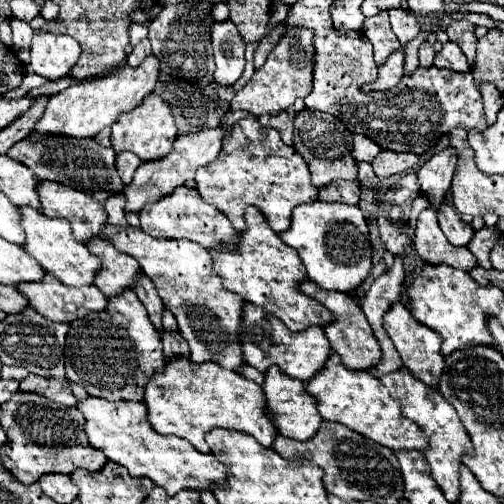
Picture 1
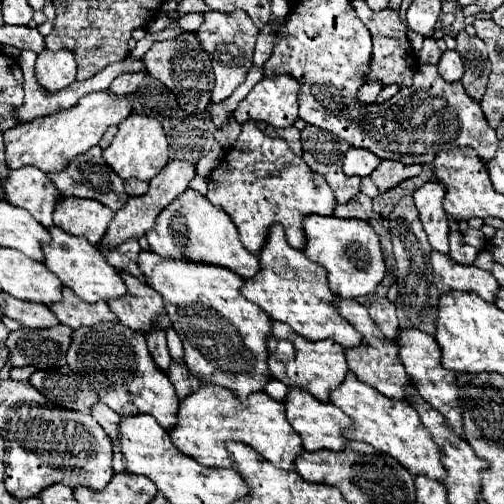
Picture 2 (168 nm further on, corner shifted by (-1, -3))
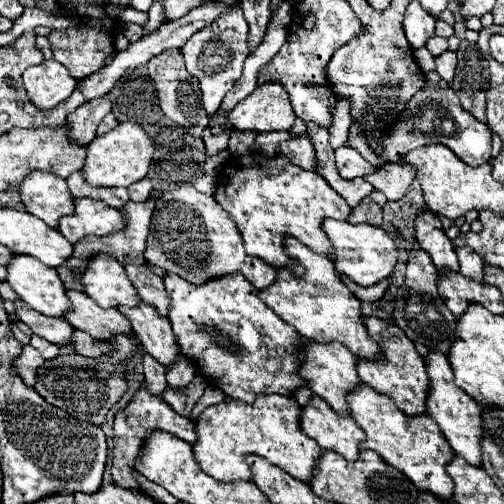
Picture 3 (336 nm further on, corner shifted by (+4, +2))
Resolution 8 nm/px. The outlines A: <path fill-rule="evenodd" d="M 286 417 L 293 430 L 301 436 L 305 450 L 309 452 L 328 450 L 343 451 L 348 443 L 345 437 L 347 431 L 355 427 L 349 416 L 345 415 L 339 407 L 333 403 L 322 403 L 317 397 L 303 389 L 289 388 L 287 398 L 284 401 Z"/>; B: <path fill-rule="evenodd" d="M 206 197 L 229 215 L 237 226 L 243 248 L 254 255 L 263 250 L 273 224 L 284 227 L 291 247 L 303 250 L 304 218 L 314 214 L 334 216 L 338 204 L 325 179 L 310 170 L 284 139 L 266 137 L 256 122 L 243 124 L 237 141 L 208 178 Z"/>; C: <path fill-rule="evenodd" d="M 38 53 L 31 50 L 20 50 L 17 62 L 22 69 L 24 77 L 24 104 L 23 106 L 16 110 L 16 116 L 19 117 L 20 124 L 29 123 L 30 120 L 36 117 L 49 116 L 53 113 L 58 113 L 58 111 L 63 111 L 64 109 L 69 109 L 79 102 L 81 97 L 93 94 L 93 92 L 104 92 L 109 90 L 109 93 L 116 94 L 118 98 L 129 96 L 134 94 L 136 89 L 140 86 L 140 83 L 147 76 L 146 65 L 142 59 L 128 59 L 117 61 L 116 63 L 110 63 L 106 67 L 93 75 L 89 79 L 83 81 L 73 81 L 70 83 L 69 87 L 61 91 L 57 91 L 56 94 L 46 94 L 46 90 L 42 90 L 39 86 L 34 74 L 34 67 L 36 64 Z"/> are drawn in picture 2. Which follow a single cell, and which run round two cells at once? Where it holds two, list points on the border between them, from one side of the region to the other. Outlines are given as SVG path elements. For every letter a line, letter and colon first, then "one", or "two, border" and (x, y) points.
A: one
B: one
C: two, border (145, 72), (120, 74), (110, 83), (108, 89)

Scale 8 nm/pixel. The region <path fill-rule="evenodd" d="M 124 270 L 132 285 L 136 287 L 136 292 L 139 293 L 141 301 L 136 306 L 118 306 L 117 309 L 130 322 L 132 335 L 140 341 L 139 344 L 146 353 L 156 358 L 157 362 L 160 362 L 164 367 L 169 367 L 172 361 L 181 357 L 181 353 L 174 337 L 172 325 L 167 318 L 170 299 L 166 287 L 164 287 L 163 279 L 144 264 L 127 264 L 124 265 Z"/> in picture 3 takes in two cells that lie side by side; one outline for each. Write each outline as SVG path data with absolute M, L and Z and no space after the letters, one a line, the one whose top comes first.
M127 264L124 265L124 270L132 285L136 287L141 301L148 302L148 305L154 306L160 315L167 316L170 299L163 279L144 264Z
M140 301L136 306L118 306L117 309L130 322L132 335L157 362L169 367L172 361L181 357L169 318L160 315L154 306Z

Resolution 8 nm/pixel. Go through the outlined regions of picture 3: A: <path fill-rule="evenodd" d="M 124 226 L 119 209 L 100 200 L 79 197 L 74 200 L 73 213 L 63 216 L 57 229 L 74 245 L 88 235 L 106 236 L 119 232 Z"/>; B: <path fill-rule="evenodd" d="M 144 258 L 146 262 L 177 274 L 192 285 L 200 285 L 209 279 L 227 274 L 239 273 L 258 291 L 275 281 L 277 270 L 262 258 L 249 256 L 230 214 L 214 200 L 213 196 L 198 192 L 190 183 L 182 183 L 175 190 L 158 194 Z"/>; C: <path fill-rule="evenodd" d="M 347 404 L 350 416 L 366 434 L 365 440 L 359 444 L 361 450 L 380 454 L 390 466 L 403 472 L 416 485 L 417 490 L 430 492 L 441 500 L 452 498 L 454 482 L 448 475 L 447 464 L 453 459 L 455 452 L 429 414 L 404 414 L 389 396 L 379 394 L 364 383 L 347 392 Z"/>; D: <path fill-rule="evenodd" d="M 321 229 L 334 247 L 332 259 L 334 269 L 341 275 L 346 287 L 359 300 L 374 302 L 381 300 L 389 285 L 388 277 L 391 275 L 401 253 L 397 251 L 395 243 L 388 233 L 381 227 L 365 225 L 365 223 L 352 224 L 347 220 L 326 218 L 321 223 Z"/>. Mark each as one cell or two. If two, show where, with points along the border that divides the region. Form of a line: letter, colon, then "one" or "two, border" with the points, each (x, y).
A: one
B: one
C: one
D: two, border (341, 276), (343, 275), (361, 286), (368, 286), (381, 279), (387, 279)

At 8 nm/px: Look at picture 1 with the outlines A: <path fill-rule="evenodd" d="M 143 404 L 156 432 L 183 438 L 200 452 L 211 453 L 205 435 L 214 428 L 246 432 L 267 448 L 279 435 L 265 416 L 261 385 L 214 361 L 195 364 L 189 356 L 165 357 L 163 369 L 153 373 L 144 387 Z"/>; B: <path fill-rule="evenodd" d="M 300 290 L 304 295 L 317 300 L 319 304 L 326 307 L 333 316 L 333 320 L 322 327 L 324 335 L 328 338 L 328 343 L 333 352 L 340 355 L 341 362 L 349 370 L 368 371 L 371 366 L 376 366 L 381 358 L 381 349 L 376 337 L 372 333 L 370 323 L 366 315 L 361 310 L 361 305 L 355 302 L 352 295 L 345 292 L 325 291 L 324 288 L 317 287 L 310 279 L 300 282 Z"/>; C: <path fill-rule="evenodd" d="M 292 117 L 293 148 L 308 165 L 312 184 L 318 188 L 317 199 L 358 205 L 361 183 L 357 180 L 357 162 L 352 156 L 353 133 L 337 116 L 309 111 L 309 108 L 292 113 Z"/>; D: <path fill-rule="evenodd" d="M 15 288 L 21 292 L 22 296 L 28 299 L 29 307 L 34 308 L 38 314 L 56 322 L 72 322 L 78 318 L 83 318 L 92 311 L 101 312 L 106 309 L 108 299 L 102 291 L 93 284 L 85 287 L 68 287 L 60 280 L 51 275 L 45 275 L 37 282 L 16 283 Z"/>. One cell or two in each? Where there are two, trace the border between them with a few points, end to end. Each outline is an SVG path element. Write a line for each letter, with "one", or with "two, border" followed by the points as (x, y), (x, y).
A: one
B: one
C: two, border (356, 179), (338, 179), (324, 184), (318, 189)
D: one

